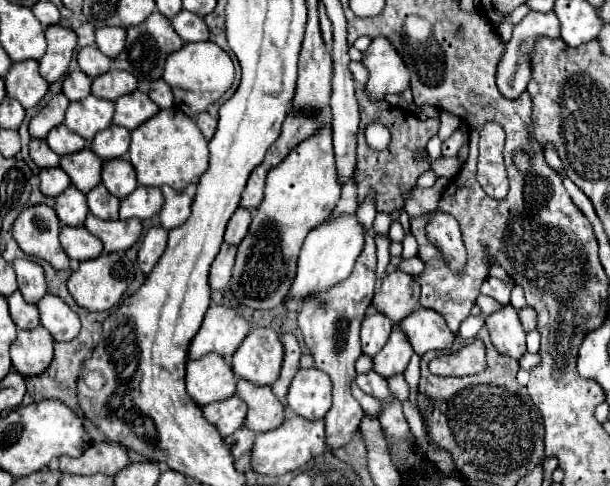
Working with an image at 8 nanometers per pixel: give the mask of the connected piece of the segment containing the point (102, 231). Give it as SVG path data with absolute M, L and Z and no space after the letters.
M89 214L85 220L85 228L103 242L105 252L125 252L141 236L141 220L137 218L101 220Z

